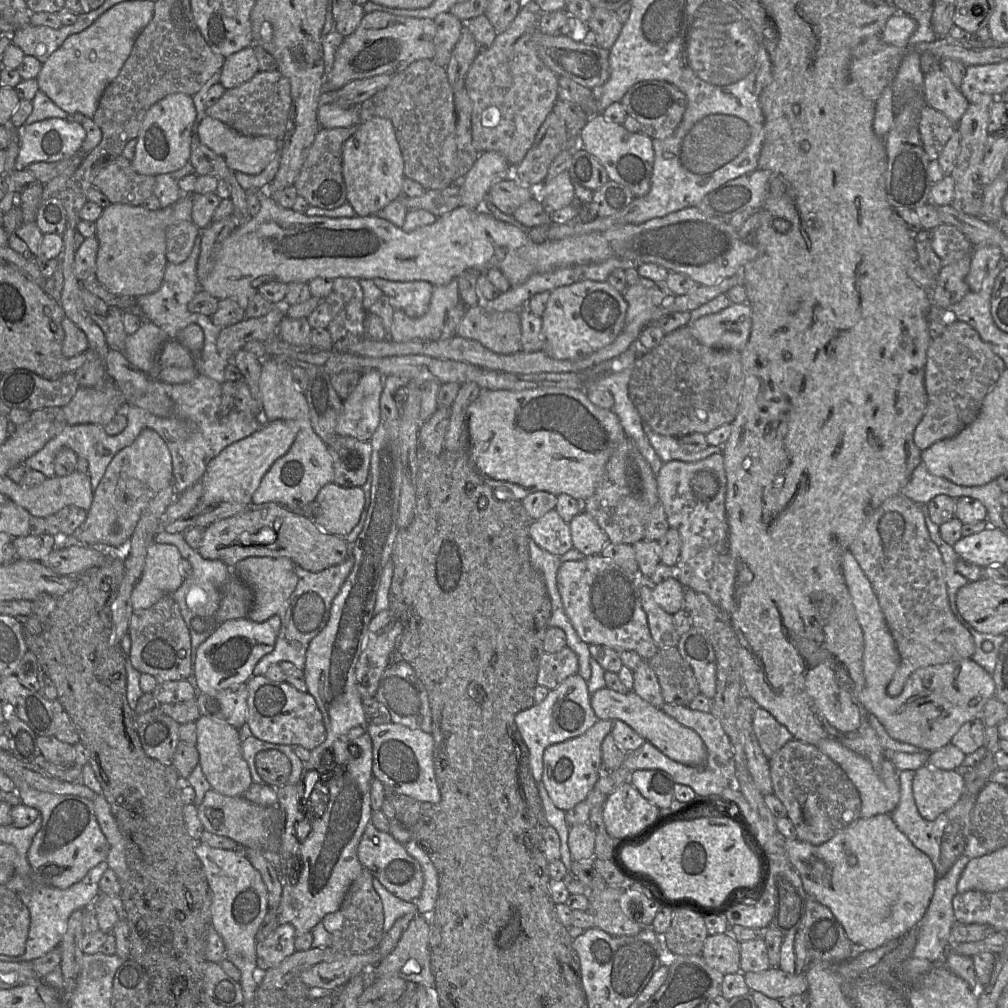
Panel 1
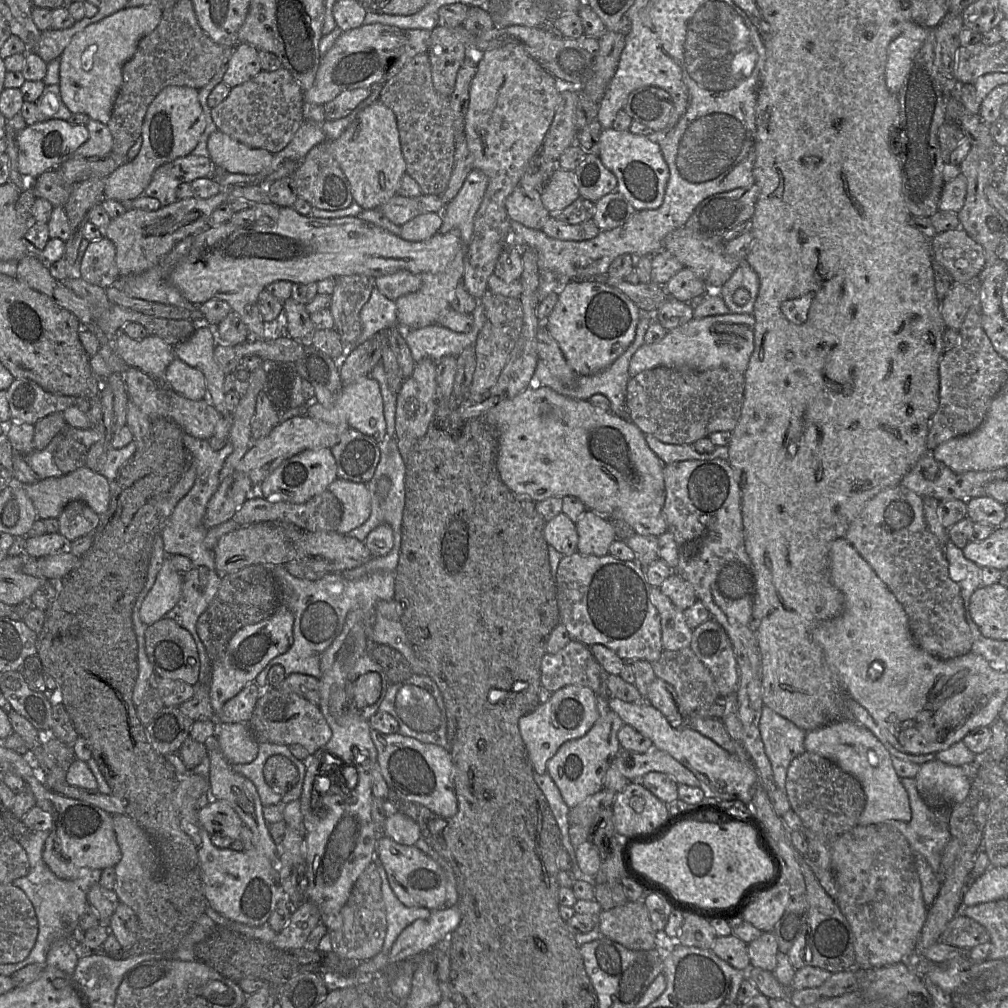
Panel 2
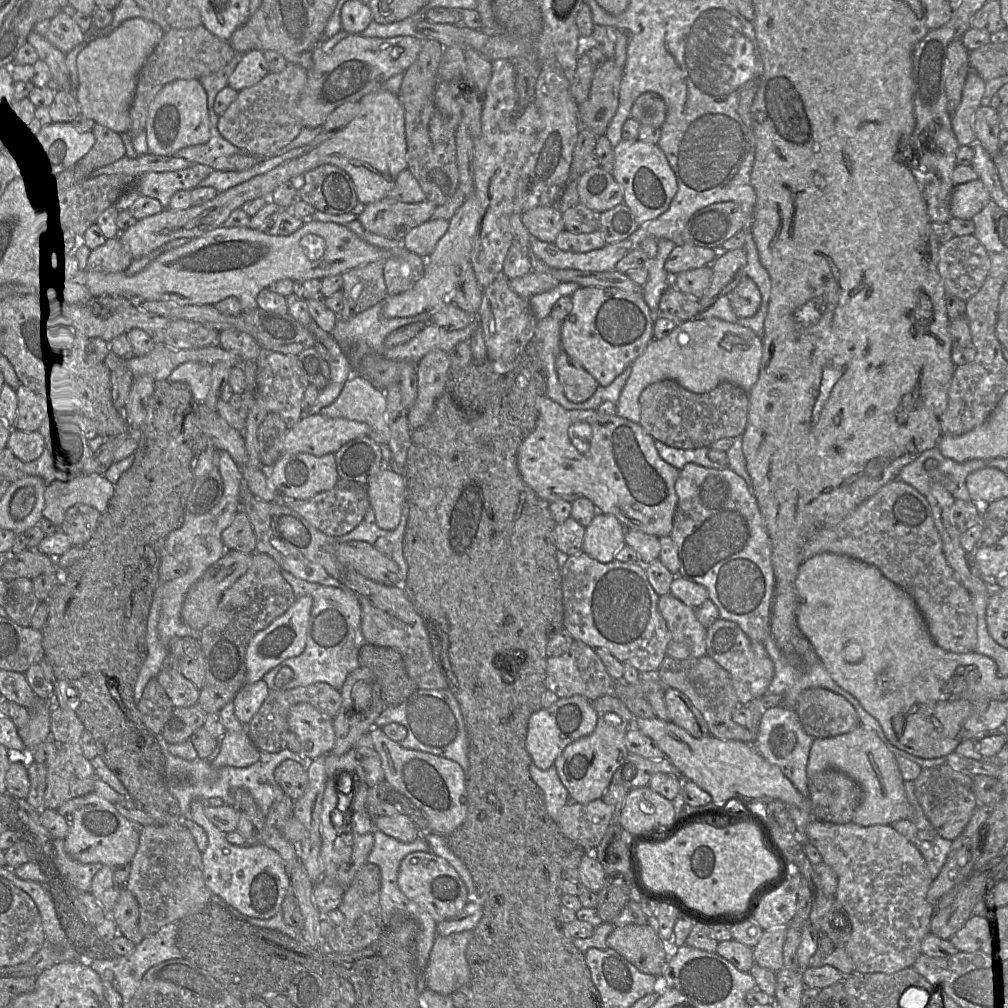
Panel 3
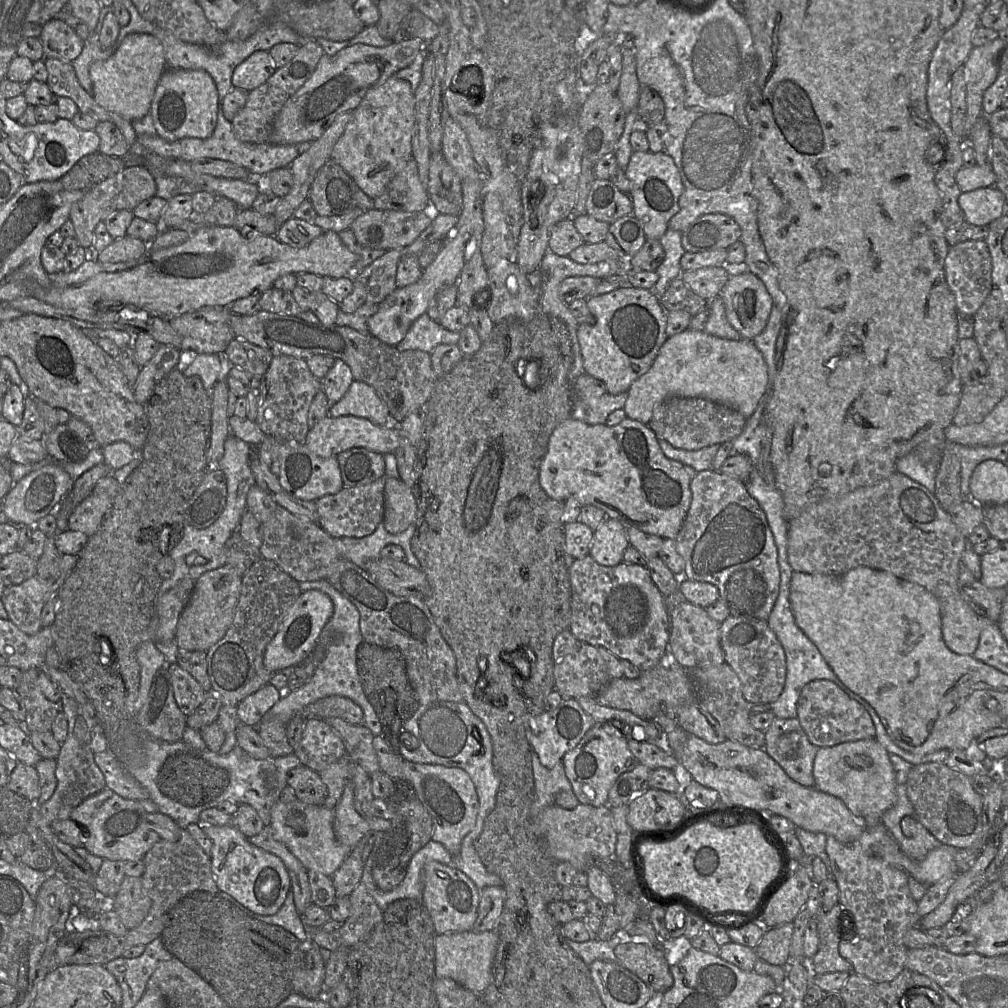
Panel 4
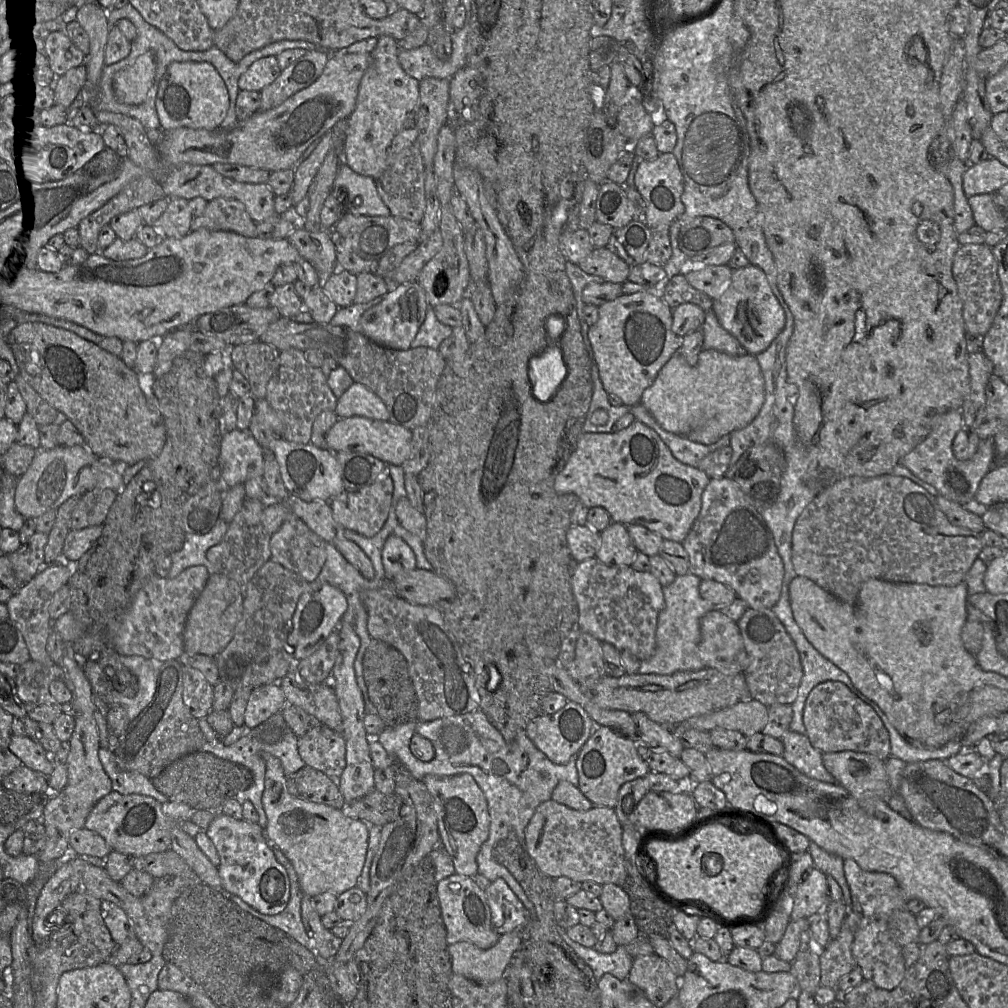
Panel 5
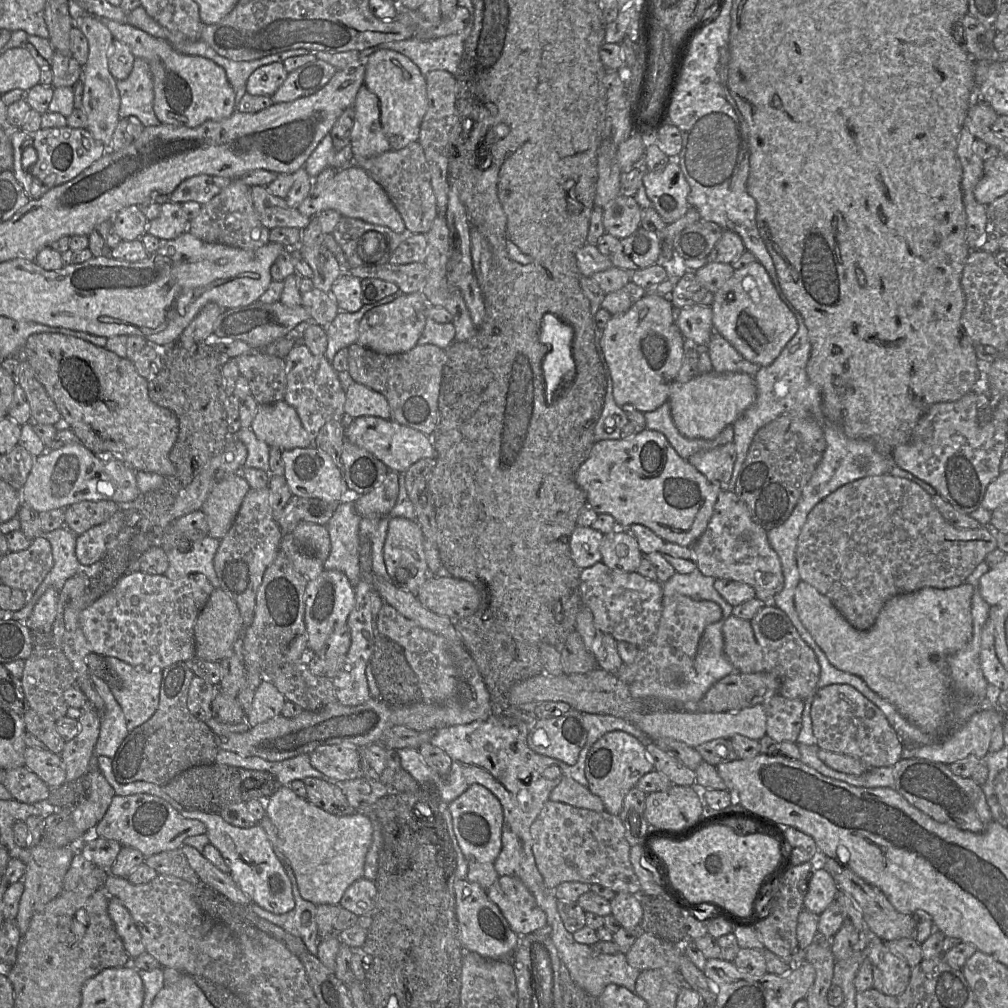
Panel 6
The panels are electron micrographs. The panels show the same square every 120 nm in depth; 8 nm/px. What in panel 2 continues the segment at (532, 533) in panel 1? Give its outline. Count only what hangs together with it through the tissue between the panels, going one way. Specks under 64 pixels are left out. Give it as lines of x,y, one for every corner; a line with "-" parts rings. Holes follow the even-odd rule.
561,512
551,520
546,521
543,534
547,544
554,547
563,556
570,555
577,549
576,525

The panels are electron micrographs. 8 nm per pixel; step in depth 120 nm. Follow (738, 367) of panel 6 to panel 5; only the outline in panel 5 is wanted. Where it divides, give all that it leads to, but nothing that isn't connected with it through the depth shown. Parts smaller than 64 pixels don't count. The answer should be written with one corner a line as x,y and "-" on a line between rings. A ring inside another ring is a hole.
712,309
706,311
702,331
703,349
713,349
730,356
742,356
747,353
740,342
721,326

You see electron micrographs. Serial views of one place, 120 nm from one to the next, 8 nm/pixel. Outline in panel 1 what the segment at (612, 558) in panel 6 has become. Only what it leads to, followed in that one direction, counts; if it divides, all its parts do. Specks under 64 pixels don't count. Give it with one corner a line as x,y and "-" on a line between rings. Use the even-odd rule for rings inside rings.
584,511
574,516
568,524
573,548
584,556
600,554
609,542
607,535
594,518

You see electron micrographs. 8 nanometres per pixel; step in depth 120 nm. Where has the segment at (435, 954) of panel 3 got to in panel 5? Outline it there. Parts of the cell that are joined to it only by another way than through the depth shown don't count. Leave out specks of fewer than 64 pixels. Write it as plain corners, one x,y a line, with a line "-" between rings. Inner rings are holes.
515,929
510,933
502,934
497,943
487,950
479,949
466,941
449,944
448,952
451,958
452,972
480,985
493,983
506,975
507,967
522,942
523,929

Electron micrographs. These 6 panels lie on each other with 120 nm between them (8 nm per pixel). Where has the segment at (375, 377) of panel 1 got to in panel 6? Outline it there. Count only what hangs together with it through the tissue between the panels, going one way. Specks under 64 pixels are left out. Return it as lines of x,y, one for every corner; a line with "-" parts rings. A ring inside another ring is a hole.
354,382
346,390
344,404
345,422
361,416
375,416
390,419
387,399
379,392

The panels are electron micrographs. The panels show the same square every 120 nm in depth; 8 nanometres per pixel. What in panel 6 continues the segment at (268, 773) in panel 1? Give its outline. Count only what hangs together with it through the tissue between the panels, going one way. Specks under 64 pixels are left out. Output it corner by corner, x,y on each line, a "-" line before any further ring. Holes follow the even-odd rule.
306,777
303,782
306,799
315,806
337,816
356,813
337,782
316,777

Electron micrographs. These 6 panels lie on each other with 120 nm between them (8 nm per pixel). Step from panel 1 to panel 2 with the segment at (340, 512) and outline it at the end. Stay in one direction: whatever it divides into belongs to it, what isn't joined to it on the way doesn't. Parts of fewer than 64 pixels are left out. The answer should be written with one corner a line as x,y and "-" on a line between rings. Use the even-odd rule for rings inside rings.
336,479
327,490
338,498
343,507
337,533
347,534
367,521
371,512
367,484

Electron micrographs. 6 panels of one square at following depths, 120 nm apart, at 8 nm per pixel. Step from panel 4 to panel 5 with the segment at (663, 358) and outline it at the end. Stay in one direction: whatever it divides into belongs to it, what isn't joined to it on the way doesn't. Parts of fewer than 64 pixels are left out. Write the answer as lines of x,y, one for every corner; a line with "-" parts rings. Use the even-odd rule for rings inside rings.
702,349
699,353
697,364
693,366
687,363
686,359
680,353
680,351
673,354
672,357
660,369
653,383
644,390
639,404
646,408
657,421
657,423
665,430
696,443
711,444
719,440
722,436
728,435
731,432
744,428
750,424
758,415
764,403
764,398
764,378
756,356
748,353
742,356
730,356
713,349

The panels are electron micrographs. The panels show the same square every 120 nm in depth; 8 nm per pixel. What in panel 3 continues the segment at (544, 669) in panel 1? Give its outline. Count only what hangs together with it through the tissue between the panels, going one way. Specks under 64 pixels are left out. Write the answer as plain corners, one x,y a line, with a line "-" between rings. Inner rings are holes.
574,641
563,654
547,659
546,688
559,698
580,695
589,701
594,701
611,693
615,684
595,649
580,641

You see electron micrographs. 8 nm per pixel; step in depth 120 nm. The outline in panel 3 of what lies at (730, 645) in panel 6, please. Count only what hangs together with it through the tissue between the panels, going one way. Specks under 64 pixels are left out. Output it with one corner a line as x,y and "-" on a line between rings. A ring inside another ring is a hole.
673,595
659,596
658,608
669,630
667,655
675,659
706,656
707,628
695,615
695,609

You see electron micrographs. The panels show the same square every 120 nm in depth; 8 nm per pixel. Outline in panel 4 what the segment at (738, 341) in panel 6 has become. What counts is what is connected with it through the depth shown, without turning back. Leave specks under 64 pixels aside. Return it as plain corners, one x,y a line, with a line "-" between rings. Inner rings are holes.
733,268
719,296
729,323
742,339
753,340
766,327
773,299
763,281
749,270

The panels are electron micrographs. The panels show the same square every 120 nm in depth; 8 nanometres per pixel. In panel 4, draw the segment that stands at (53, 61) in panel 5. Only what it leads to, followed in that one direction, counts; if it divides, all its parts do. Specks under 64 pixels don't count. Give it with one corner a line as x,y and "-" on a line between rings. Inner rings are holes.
59,19
46,23
39,38
45,58
70,63
80,55
85,44
65,21

